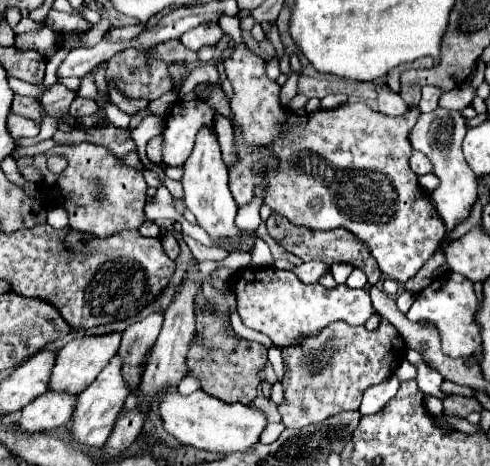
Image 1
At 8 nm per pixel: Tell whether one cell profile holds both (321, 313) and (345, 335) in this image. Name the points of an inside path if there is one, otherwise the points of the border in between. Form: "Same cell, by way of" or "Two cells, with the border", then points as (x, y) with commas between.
Two cells, with the border (283, 348), (294, 346), (307, 336), (318, 334), (319, 330), (336, 321), (345, 321), (348, 325), (353, 326), (365, 325)

